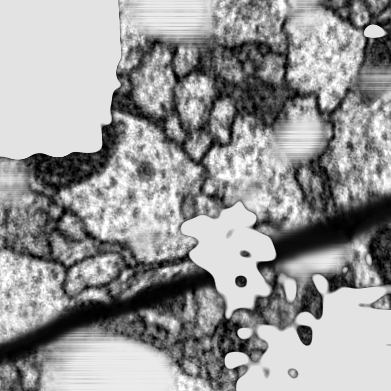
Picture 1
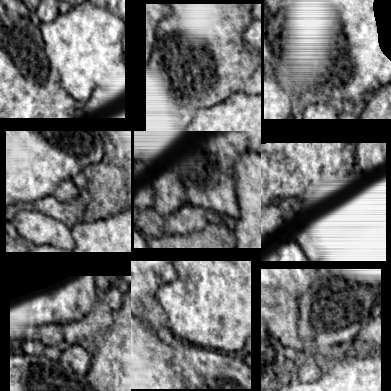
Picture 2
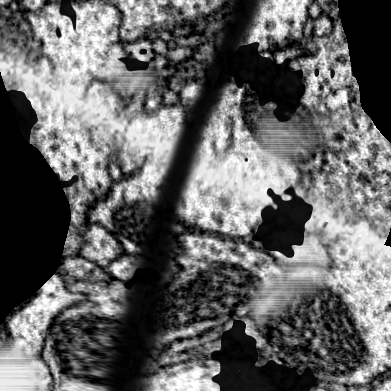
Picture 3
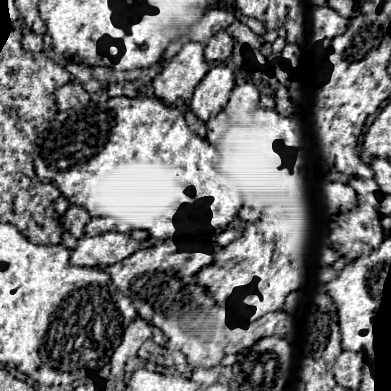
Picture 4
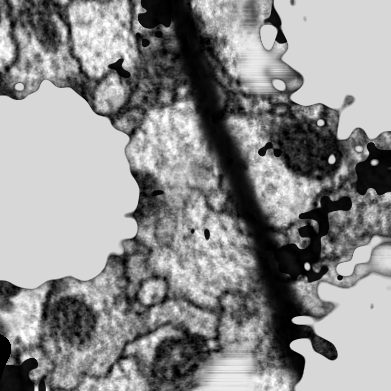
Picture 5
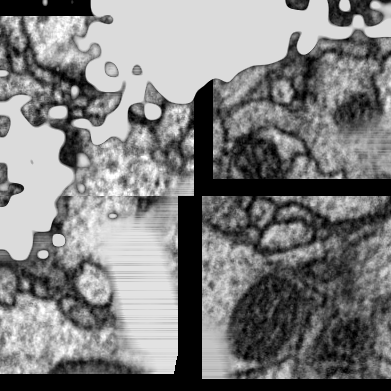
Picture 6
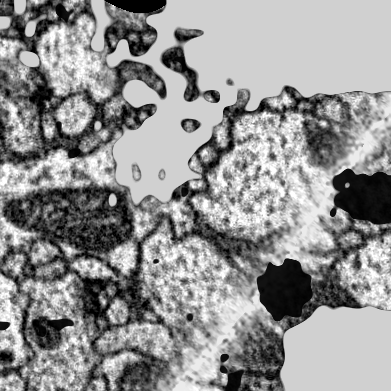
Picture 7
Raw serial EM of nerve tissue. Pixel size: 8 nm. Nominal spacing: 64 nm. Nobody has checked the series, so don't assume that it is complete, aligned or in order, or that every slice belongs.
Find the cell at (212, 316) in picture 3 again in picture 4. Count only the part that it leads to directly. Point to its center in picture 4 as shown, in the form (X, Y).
(157, 277)

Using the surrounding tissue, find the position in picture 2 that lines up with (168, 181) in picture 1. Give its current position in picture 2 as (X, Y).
(208, 266)

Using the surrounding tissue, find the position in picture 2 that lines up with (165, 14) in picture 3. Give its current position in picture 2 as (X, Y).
(292, 180)

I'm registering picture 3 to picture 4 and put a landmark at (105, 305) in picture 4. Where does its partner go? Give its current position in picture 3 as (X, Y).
(293, 305)

